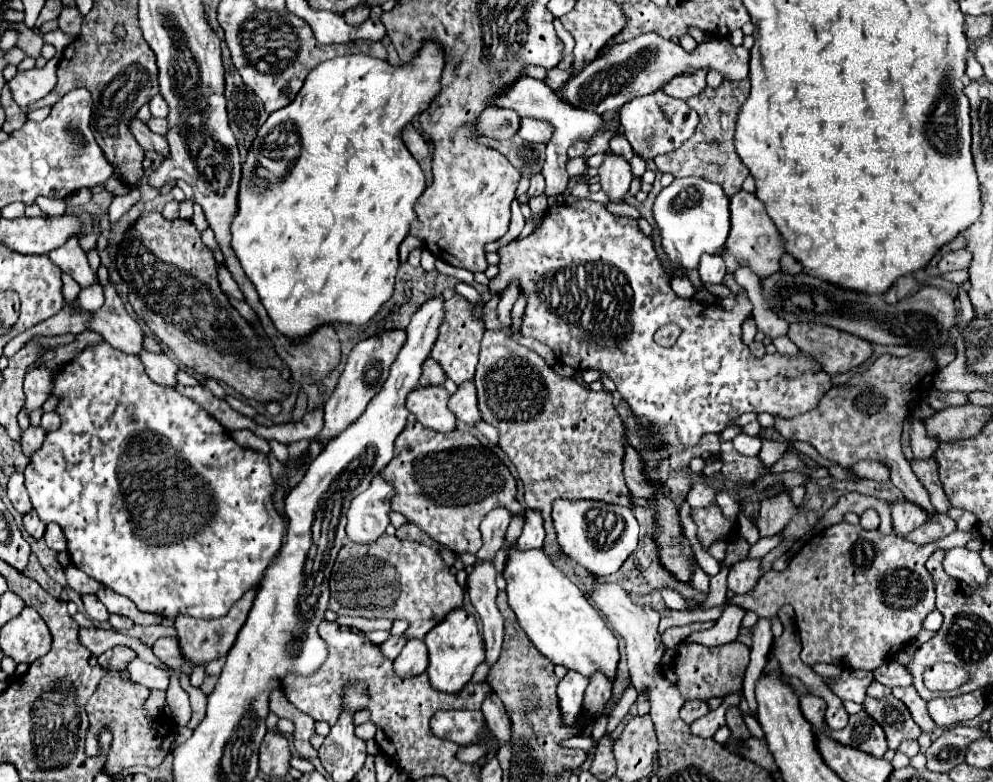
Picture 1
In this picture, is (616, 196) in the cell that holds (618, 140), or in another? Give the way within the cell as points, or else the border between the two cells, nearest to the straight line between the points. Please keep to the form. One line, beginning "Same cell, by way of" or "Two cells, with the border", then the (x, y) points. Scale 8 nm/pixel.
Two cells, with the border (610, 151), (613, 152), (613, 155), (623, 157), (625, 161), (630, 162)

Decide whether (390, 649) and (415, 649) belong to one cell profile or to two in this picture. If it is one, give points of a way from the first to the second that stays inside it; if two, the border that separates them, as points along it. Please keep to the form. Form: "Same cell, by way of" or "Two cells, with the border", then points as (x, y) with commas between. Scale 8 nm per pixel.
Two cells, with the border (392, 662), (399, 656), (399, 653), (403, 650), (403, 647), (405, 646), (405, 643), (408, 640)

